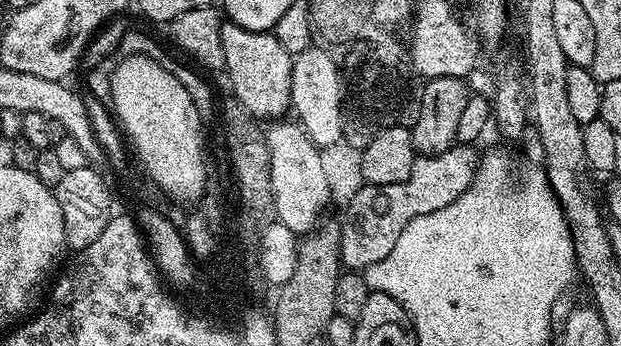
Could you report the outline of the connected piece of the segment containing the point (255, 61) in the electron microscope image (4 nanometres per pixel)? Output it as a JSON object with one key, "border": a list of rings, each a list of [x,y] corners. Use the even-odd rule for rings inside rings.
{"border":[[[228,21],[221,24],[223,53],[225,54],[224,74],[229,74],[233,95],[238,104],[245,108],[258,121],[277,121],[291,107],[291,73],[294,56],[279,45],[279,41],[268,31],[243,29]]]}

